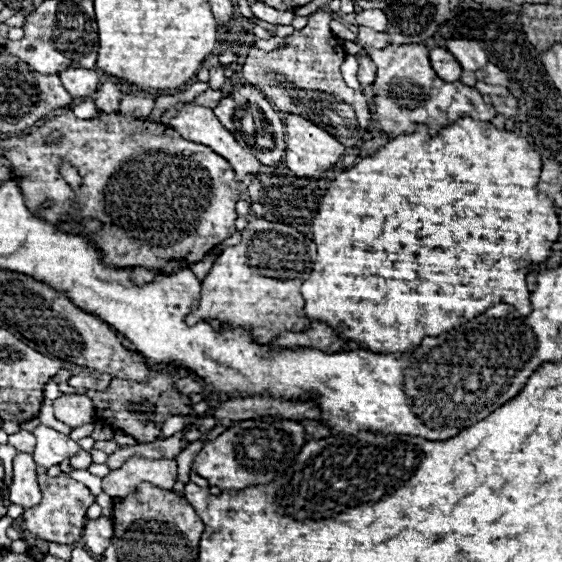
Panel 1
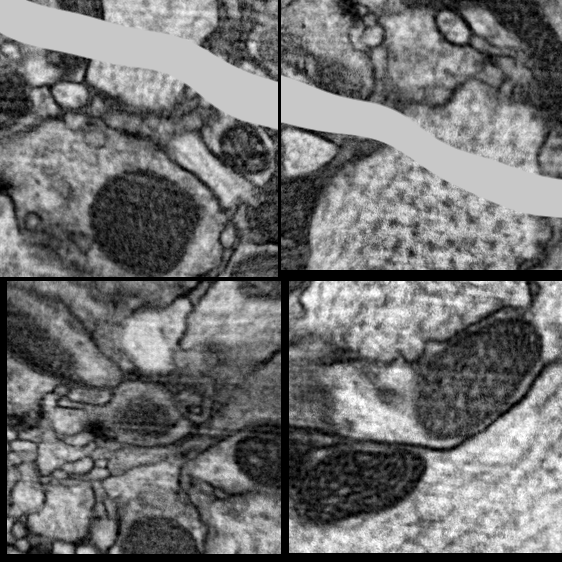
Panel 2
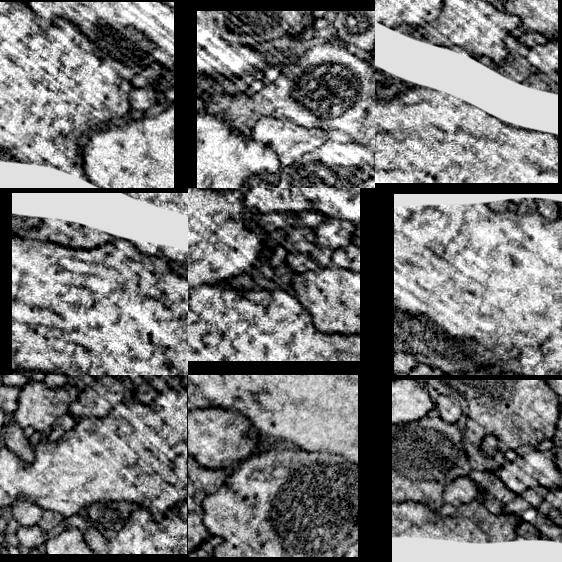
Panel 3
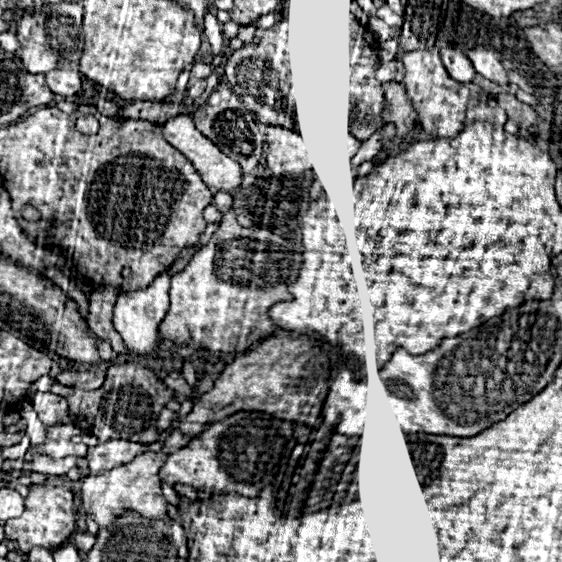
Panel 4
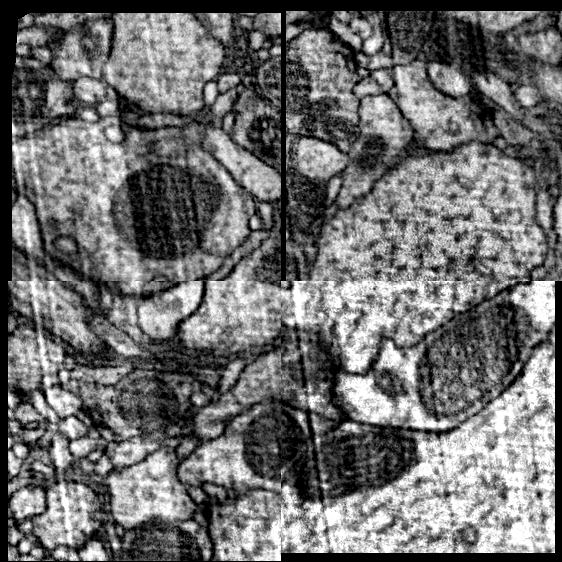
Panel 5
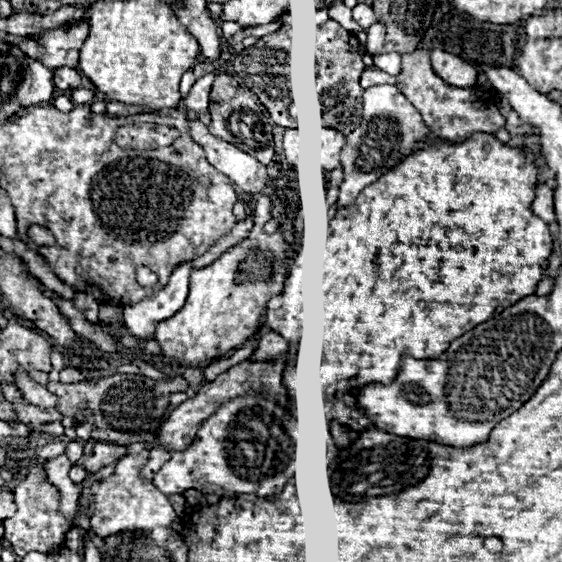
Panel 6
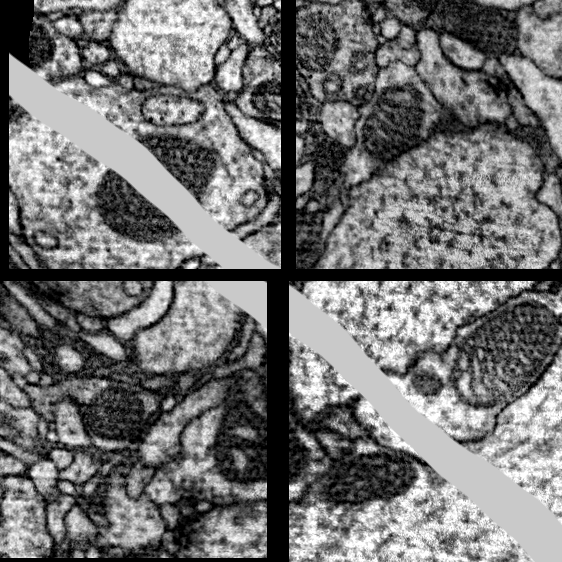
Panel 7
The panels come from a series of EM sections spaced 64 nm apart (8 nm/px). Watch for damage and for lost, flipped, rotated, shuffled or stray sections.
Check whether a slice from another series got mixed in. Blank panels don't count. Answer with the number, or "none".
3

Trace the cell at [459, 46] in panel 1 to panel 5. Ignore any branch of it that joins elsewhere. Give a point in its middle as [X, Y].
[444, 381]

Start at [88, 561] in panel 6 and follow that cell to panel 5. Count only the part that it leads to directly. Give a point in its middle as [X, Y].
[115, 542]

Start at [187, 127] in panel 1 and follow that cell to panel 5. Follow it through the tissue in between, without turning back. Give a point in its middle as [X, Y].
[265, 183]

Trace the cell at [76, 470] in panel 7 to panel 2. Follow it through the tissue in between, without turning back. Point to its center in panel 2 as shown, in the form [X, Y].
[127, 458]

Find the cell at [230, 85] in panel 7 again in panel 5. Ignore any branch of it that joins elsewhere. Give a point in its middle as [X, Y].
[224, 104]

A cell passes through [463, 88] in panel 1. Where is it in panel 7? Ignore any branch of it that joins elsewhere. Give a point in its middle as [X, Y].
[473, 97]

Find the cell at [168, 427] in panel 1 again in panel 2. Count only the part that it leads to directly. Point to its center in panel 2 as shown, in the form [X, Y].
[181, 431]

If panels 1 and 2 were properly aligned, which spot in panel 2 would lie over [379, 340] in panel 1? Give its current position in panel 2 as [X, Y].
[381, 346]

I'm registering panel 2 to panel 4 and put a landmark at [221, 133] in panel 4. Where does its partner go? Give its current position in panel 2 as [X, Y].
[234, 152]

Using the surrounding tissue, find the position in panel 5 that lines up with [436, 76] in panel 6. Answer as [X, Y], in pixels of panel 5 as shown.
[430, 88]

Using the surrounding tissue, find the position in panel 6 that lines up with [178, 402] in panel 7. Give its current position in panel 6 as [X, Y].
[190, 394]

